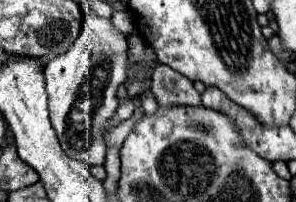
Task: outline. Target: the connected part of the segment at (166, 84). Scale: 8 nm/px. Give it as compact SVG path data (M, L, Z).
M164 64L154 66L150 90L158 100L158 104L162 106L176 106L176 104L198 106L200 104L200 92L194 88L194 84Z

